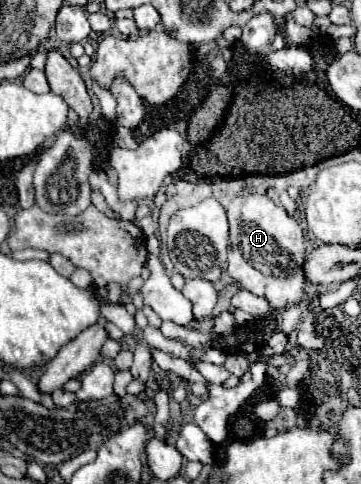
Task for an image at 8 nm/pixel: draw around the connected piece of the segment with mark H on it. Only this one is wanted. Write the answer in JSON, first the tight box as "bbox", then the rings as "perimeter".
{"bbox":[226,194,304,310],"perimeter":[[[266,194],[238,196],[228,206],[230,242],[226,274],[246,288],[248,292],[262,296],[278,310],[296,304],[304,296],[304,230],[282,206],[274,204]]]}

